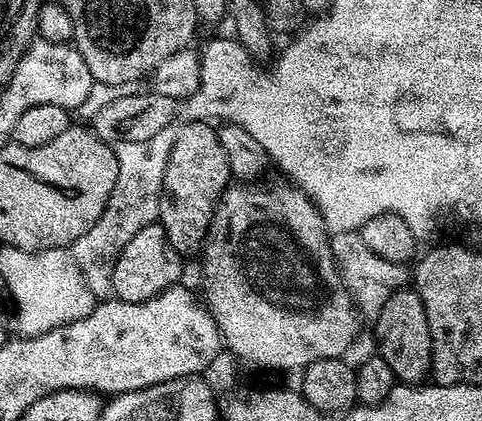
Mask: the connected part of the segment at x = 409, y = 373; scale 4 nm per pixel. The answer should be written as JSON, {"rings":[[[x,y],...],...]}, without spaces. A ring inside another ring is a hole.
{"rings":[[[414,288],[398,290],[381,308],[374,319],[375,334],[379,337],[378,357],[393,368],[396,379],[403,384],[419,384],[431,373],[431,333],[429,320],[425,316],[425,304]]]}

